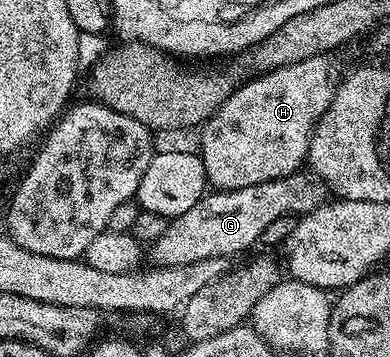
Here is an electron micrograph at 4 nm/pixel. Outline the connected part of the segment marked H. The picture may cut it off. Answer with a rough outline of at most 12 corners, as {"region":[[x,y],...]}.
{"region":[[316,54],[242,81],[199,130],[214,191],[306,165],[339,85]]}

